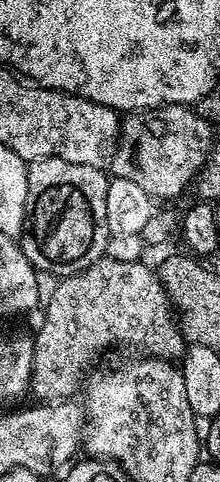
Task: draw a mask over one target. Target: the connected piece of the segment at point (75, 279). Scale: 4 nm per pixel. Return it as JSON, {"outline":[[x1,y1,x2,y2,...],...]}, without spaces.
{"outline":[[102,257,87,269,66,275,45,307,45,320,33,339,31,395,37,401,65,401,77,391,81,374,100,351,116,343,145,343,149,353,177,361,187,351,174,308,161,284,161,276,145,261,128,263]]}

